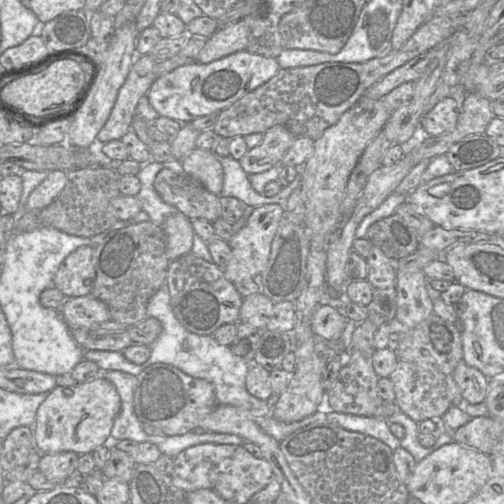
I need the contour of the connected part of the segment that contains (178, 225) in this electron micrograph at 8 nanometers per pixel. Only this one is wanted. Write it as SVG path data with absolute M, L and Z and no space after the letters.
M178 211L167 217L161 227L166 235L167 255L170 262L191 253L194 230L189 218Z

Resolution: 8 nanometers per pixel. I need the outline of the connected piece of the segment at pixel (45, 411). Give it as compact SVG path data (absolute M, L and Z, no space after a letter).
M94 378L73 386L57 385L39 406L33 425L34 442L41 454L72 451L92 454L110 443L110 434L121 409L120 396L109 380Z

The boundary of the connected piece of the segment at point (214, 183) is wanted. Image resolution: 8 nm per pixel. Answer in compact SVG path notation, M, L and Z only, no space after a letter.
M196 147L182 159L182 165L188 177L200 183L211 193L220 195L224 170L214 151Z

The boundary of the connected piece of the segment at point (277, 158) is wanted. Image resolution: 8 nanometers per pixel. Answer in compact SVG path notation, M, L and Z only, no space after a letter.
M283 125L272 126L264 133L262 143L248 149L247 153L239 160L243 170L248 175L252 175L280 165L282 158L296 138Z

